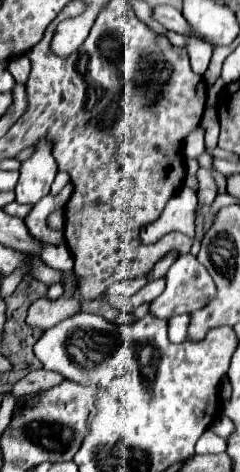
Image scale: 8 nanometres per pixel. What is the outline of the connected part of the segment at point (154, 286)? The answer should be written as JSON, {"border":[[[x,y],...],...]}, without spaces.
{"border":[[[161,278],[161,280],[155,280],[155,282],[149,282],[143,290],[139,290],[135,296],[131,296],[131,298],[129,298],[131,306],[133,306],[133,308],[137,308],[137,306],[141,306],[141,304],[145,304],[145,302],[155,300],[155,298],[163,292],[163,284],[165,284],[165,280],[163,280],[163,278]]]}

